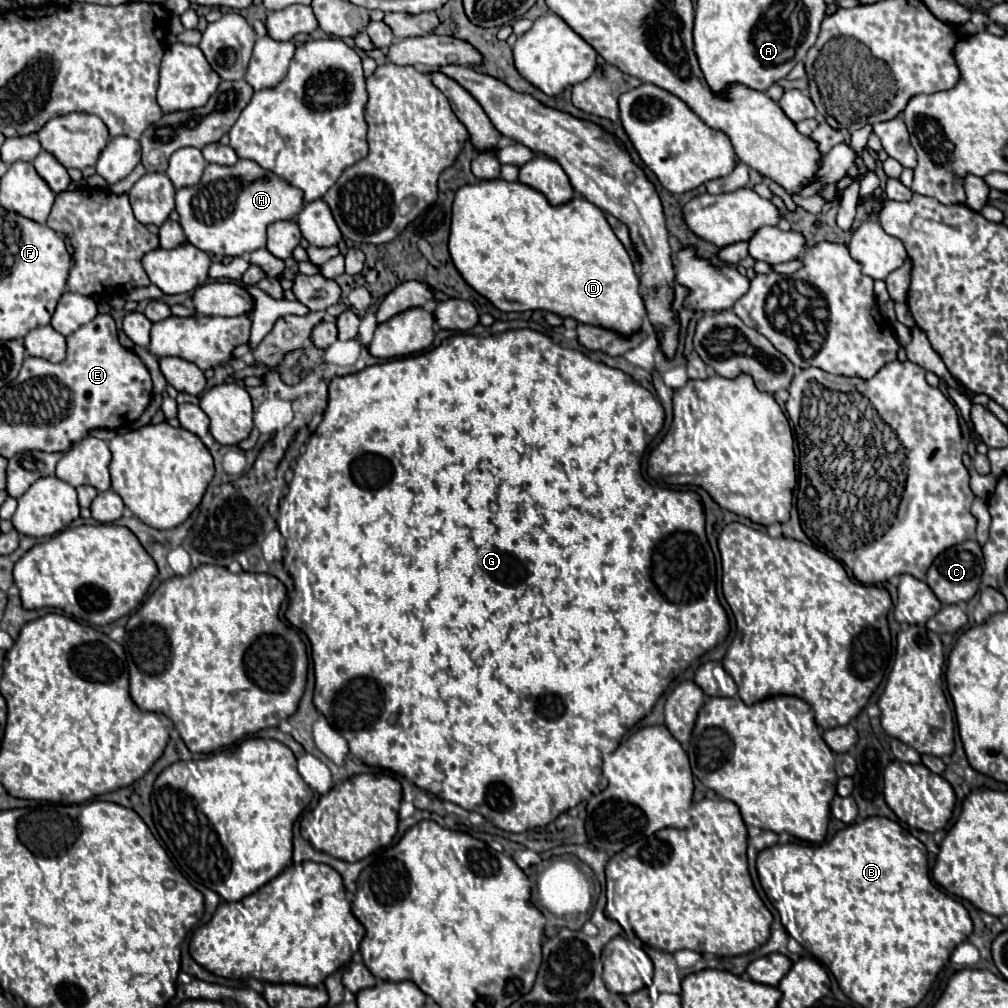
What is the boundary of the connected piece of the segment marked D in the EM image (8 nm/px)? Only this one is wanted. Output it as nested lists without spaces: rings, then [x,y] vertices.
[[[504,179],[464,185],[456,191],[452,203],[448,251],[464,281],[500,311],[542,309],[560,317],[572,317],[578,323],[614,329],[620,335],[632,335],[642,327],[646,309],[638,295],[634,263],[610,229],[604,213],[588,199],[574,197],[568,203],[550,205],[540,191],[520,181],[510,183]]]

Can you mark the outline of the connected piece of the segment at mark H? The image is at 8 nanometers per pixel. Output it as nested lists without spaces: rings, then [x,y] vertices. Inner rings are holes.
[[[238,159],[230,167],[210,163],[198,185],[176,191],[176,211],[188,243],[218,257],[236,257],[264,247],[266,227],[278,219],[294,219],[302,205],[300,189],[248,159]]]

